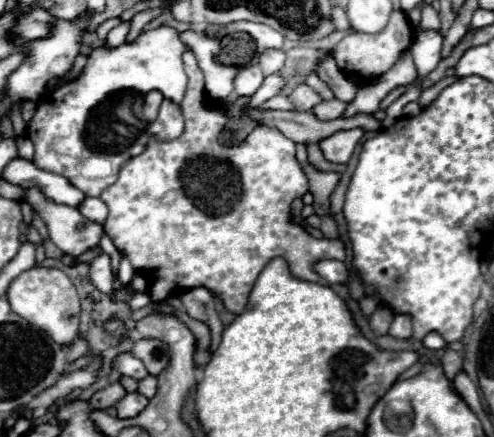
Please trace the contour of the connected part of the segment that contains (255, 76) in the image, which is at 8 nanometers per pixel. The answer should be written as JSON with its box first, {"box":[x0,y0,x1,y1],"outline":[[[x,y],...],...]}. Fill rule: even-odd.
{"box":[234,64,264,96],"outline":[[[246,64],[238,70],[234,78],[234,90],[238,96],[252,96],[262,84],[262,80],[264,80],[264,74],[258,68],[258,64]]]}

